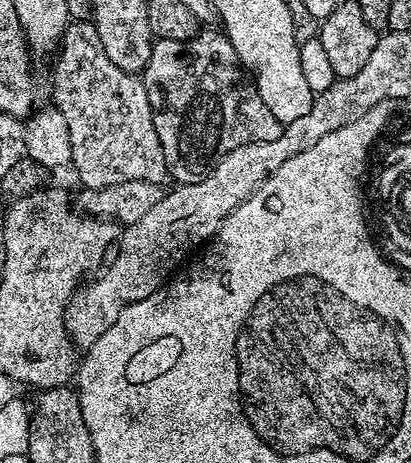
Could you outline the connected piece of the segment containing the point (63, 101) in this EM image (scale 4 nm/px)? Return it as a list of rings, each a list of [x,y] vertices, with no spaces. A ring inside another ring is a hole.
[[[79,20],[70,23],[65,29],[65,35],[59,45],[59,57],[61,61],[53,68],[53,100],[52,103],[67,118],[67,130],[71,134],[71,168],[77,171],[80,182],[87,188],[103,188],[113,186],[115,183],[129,182],[131,179],[146,180],[149,183],[161,184],[167,176],[165,159],[163,158],[163,146],[159,146],[159,134],[155,134],[155,122],[151,114],[151,102],[147,102],[147,90],[144,83],[134,73],[119,70],[111,58],[107,58],[107,50],[103,50],[103,42],[99,42],[99,30],[89,20]]]

